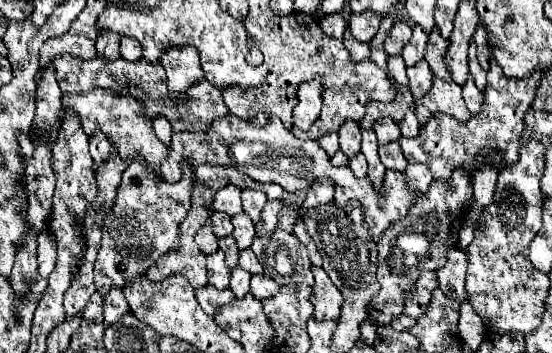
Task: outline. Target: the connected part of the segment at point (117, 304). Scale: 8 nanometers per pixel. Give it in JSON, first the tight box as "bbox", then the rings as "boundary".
{"bbox":[103,288,129,328],"boundary":[[[111,288],[111,292],[105,296],[105,304],[103,304],[105,328],[109,328],[111,324],[117,324],[119,318],[127,312],[129,312],[129,308],[127,308],[127,300],[125,300],[121,288]]]}

